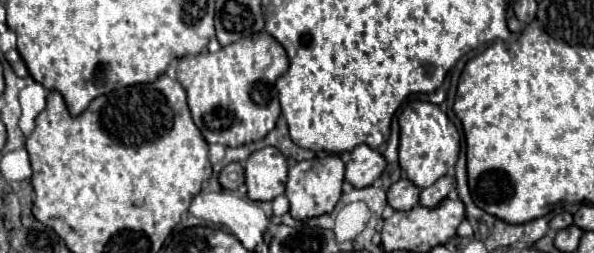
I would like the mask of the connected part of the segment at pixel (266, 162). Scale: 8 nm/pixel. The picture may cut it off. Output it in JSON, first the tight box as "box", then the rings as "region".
{"box":[245,147,287,201],"region":[[[265,147],[249,155],[245,163],[247,195],[253,201],[273,201],[285,193],[287,185],[287,159],[275,147]]]}

